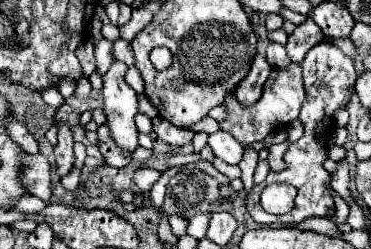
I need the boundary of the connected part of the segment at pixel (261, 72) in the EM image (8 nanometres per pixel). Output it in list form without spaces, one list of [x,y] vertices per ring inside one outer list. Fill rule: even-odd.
[[[256,53],[254,61],[252,61],[252,67],[250,67],[250,71],[246,75],[246,79],[242,79],[242,83],[238,83],[238,87],[234,89],[238,101],[244,107],[250,107],[252,103],[258,101],[258,97],[262,95],[262,85],[266,83],[270,71],[272,71],[272,67],[266,61],[266,57],[260,55],[260,53]]]

